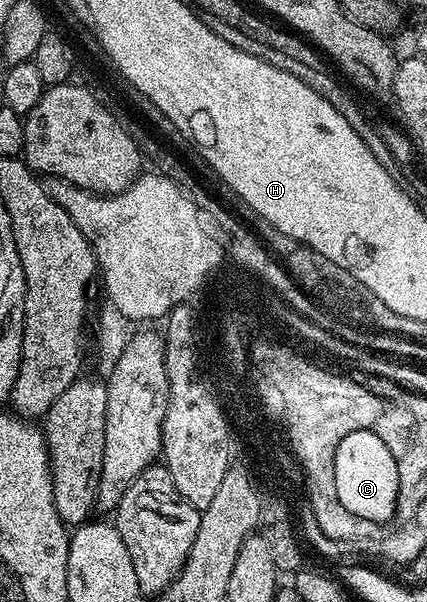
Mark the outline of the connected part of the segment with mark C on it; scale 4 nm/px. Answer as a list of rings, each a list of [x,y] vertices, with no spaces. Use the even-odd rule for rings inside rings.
[[[363,429],[345,435],[335,449],[335,469],[336,499],[341,508],[354,517],[390,522],[399,490],[399,462],[376,432]]]

